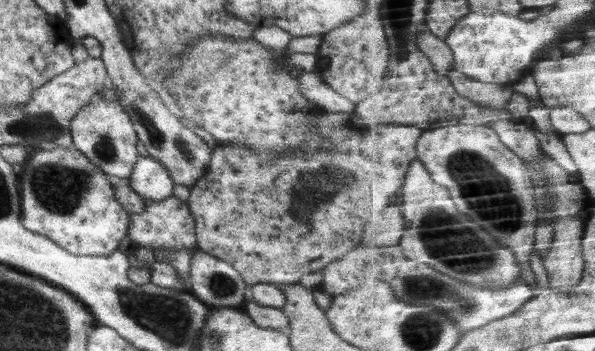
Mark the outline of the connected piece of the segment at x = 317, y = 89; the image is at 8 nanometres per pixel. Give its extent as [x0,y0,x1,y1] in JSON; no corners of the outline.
[299,72,356,113]

